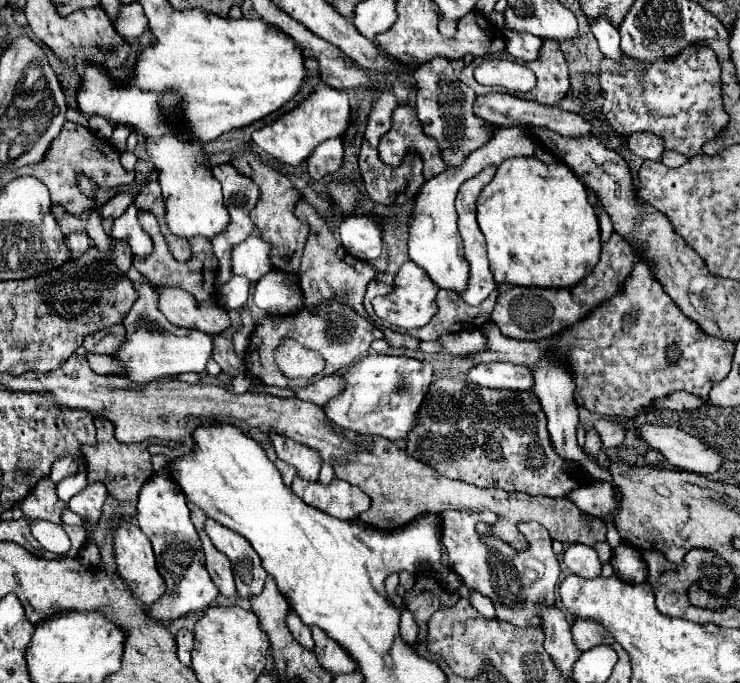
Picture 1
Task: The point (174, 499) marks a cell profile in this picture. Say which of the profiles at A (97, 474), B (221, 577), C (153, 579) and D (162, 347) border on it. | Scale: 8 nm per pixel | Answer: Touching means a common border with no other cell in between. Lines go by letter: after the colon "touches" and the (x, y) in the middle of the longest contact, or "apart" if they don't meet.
A: touches (141, 486)
B: touches (206, 567)
C: touches (155, 561)
D: apart

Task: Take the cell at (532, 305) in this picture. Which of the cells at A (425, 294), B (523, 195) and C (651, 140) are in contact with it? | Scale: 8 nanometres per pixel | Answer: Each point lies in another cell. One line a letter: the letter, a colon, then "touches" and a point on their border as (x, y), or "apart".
A: apart
B: touches (559, 288)
C: apart

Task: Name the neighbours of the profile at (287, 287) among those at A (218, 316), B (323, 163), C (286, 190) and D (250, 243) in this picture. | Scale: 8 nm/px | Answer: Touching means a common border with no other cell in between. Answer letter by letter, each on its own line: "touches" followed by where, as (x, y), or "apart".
A: apart
B: apart
C: touches (285, 272)
D: touches (264, 275)

